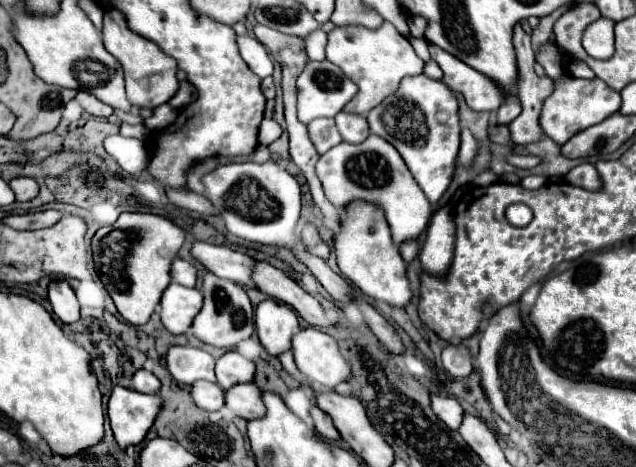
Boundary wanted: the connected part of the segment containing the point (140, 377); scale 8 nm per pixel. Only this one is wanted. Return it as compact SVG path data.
M140 369L140 371L134 373L132 389L134 389L134 391L140 391L140 393L152 395L152 393L158 393L158 391L160 391L160 381L158 381L150 371Z

